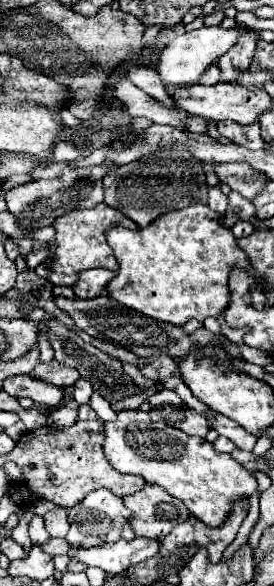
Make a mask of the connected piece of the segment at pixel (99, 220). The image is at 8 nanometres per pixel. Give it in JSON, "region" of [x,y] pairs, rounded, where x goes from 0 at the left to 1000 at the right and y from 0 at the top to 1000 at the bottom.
{"region":[[[361,346],[347,357],[274,357],[252,360],[245,367],[201,374],[186,381],[186,387],[201,391],[201,404],[193,404],[193,418],[201,418],[201,432],[186,439],[179,459],[201,466],[288,466],[310,459],[339,459],[339,456],[376,456],[376,459],[405,459],[427,462],[427,445],[412,445],[412,428],[383,411],[383,387],[398,384],[449,384],[471,391],[493,391],[500,384],[456,370],[449,363],[420,360],[412,353],[391,353],[383,346]]]}

